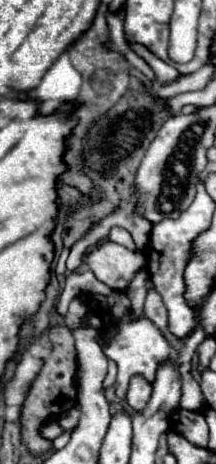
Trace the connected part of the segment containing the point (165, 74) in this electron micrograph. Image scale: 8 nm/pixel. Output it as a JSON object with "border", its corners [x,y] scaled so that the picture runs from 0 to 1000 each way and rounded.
{"border":[[[597,93],[597,106],[616,106],[644,123],[662,123],[662,127],[681,131],[681,140],[690,140],[690,144],[708,149],[708,157],[727,162],[736,179],[792,179],[792,175],[810,175],[810,166],[829,166],[829,153],[819,153],[801,140],[745,131],[745,127],[736,127],[727,119],[708,119],[671,97],[653,97],[653,93]]]}

